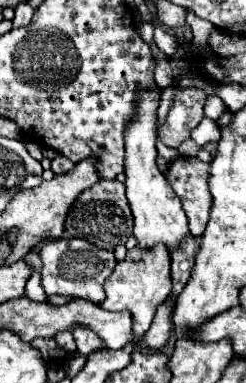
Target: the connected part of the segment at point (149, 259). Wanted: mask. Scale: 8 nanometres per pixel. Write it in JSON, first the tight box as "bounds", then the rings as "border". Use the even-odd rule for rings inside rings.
{"bounds":[99,244,171,340],"border":[[[161,244],[155,248],[149,248],[149,250],[133,248],[131,252],[127,252],[127,258],[115,266],[113,274],[103,284],[107,298],[99,306],[103,310],[129,310],[133,316],[135,340],[143,338],[143,334],[149,330],[149,326],[153,322],[153,316],[155,316],[159,304],[163,304],[163,300],[167,300],[167,296],[171,294],[169,264],[171,264],[171,256],[169,256],[167,248]]]}

